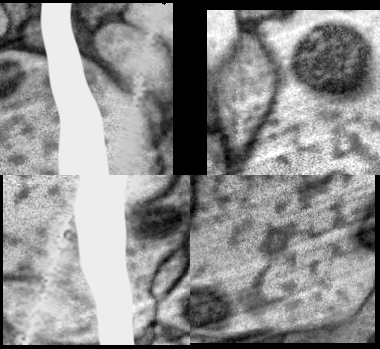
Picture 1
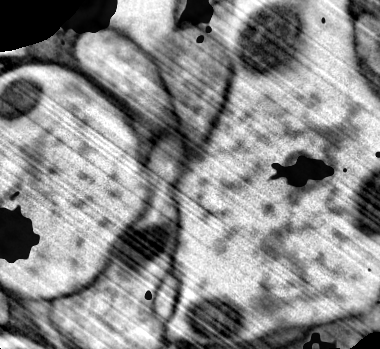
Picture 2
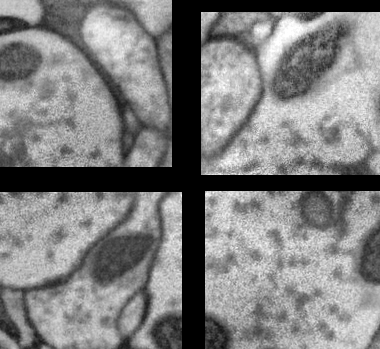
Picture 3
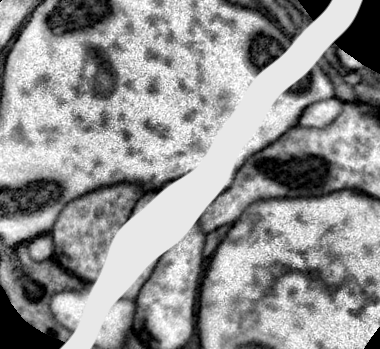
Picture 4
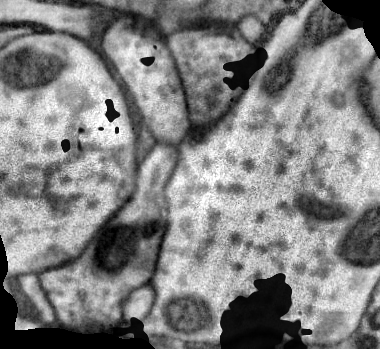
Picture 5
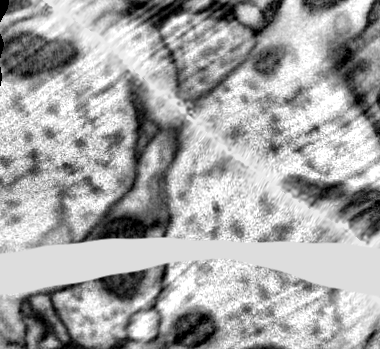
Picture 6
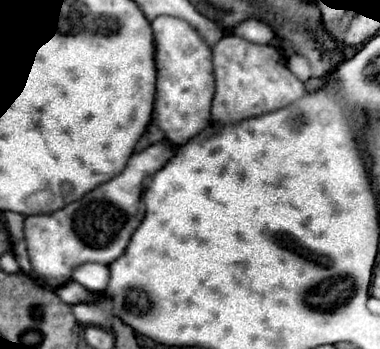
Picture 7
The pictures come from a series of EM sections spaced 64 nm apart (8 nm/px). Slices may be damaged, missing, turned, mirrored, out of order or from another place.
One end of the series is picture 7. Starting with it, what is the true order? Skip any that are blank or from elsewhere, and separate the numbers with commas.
7, 6, 5, 4, 3, 2, 1

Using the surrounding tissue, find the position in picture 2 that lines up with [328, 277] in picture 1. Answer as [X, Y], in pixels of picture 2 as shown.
[340, 266]

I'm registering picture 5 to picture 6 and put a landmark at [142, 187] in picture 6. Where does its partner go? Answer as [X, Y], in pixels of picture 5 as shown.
[138, 198]

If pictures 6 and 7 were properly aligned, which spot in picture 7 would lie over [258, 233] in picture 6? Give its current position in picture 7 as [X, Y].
[226, 259]

